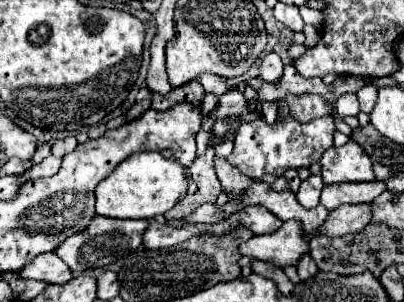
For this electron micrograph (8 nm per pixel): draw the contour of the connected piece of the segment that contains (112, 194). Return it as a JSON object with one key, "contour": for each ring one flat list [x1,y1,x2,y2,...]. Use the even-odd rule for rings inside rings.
{"contour":[[137,152,131,158,125,158,105,180,95,188,97,214,107,218,155,218,171,210,187,192,185,168,163,158,159,152]]}

